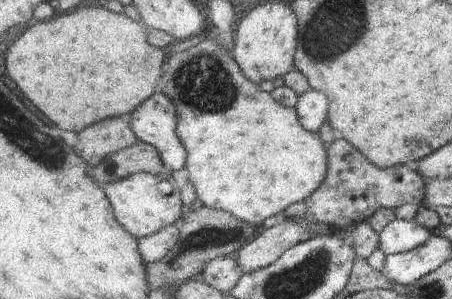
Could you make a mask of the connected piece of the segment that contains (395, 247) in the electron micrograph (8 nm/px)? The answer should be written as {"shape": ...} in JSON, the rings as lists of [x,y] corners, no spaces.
{"shape":[[[396,218],[379,234],[380,249],[387,256],[409,252],[425,245],[431,236],[431,230],[419,225],[416,219],[405,221]]]}

